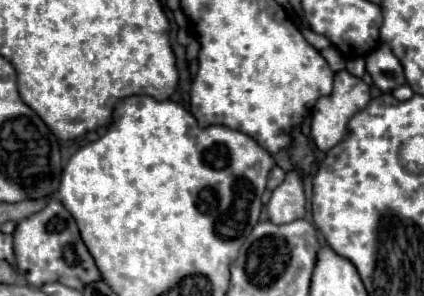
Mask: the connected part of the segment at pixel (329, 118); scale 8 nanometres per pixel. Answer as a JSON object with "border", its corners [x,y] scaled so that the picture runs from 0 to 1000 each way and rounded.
{"border":[[[802,236],[788,250],[788,304],[778,324],[759,324],[741,365],[736,365],[736,473],[755,507],[778,507],[783,493],[792,493],[802,473],[811,473],[816,459],[816,419],[821,405],[863,365],[873,338],[873,291],[854,270],[830,257],[821,236]]]}

